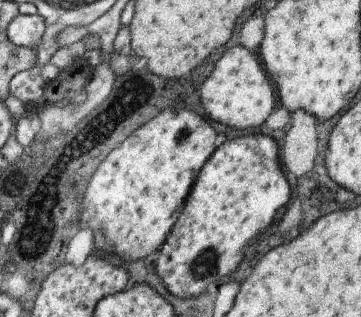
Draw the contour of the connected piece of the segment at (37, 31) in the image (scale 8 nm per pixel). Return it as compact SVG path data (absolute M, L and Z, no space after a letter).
M19 13L8 23L6 35L13 44L36 47L42 41L45 27L45 21L41 16Z

